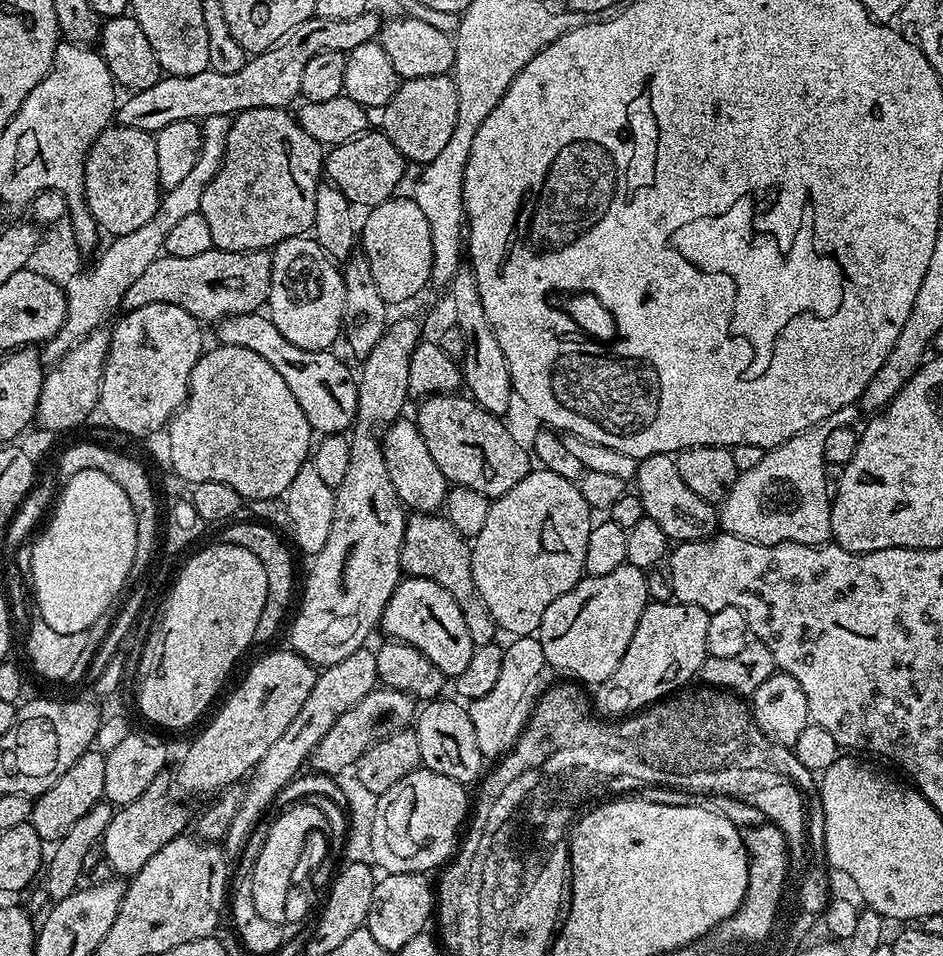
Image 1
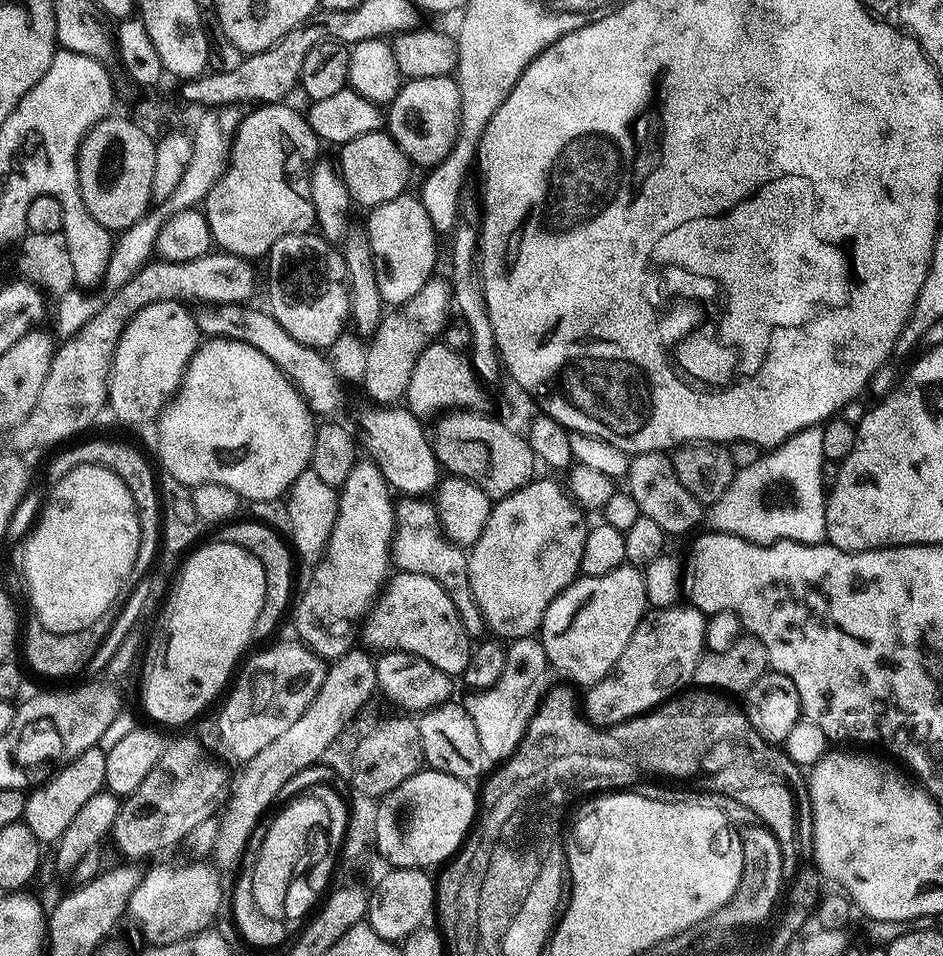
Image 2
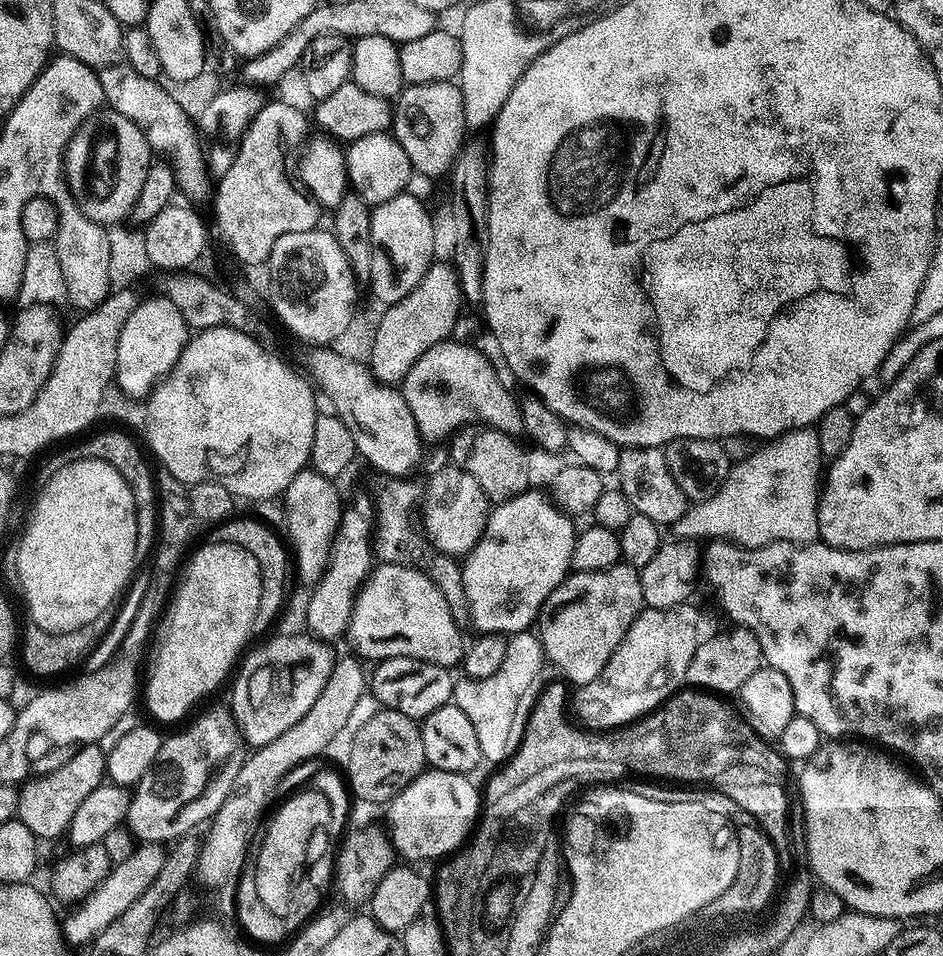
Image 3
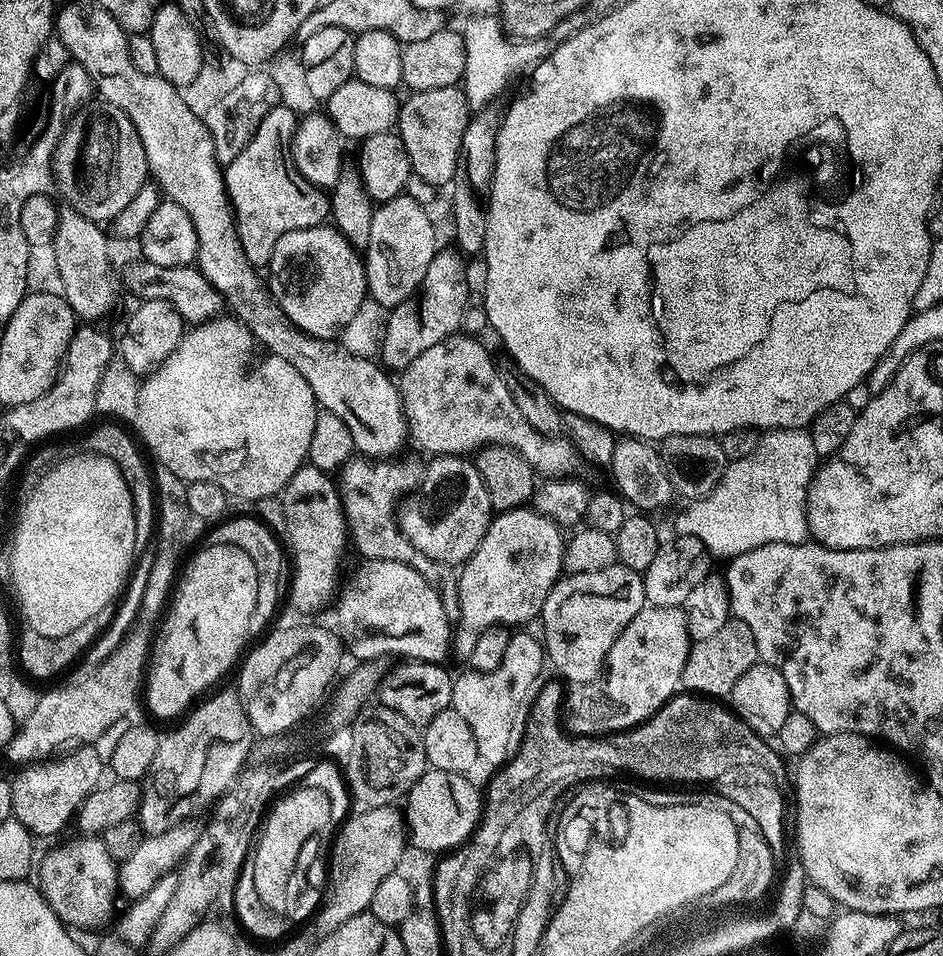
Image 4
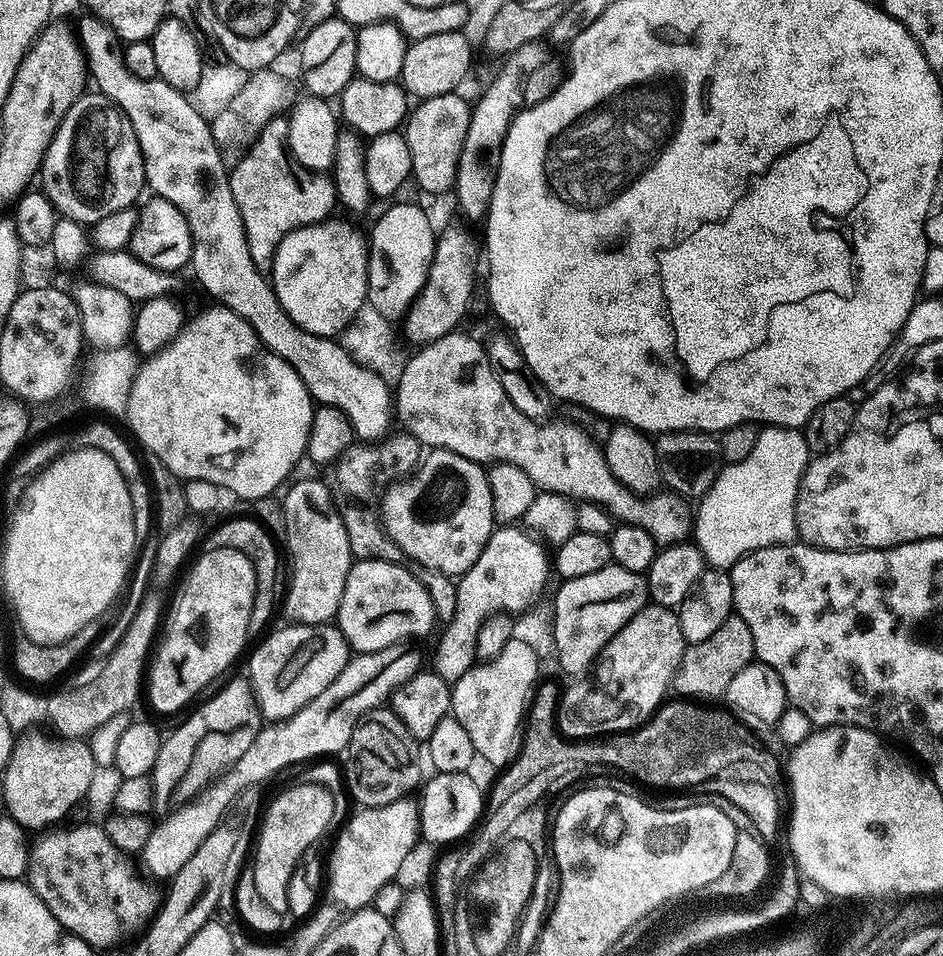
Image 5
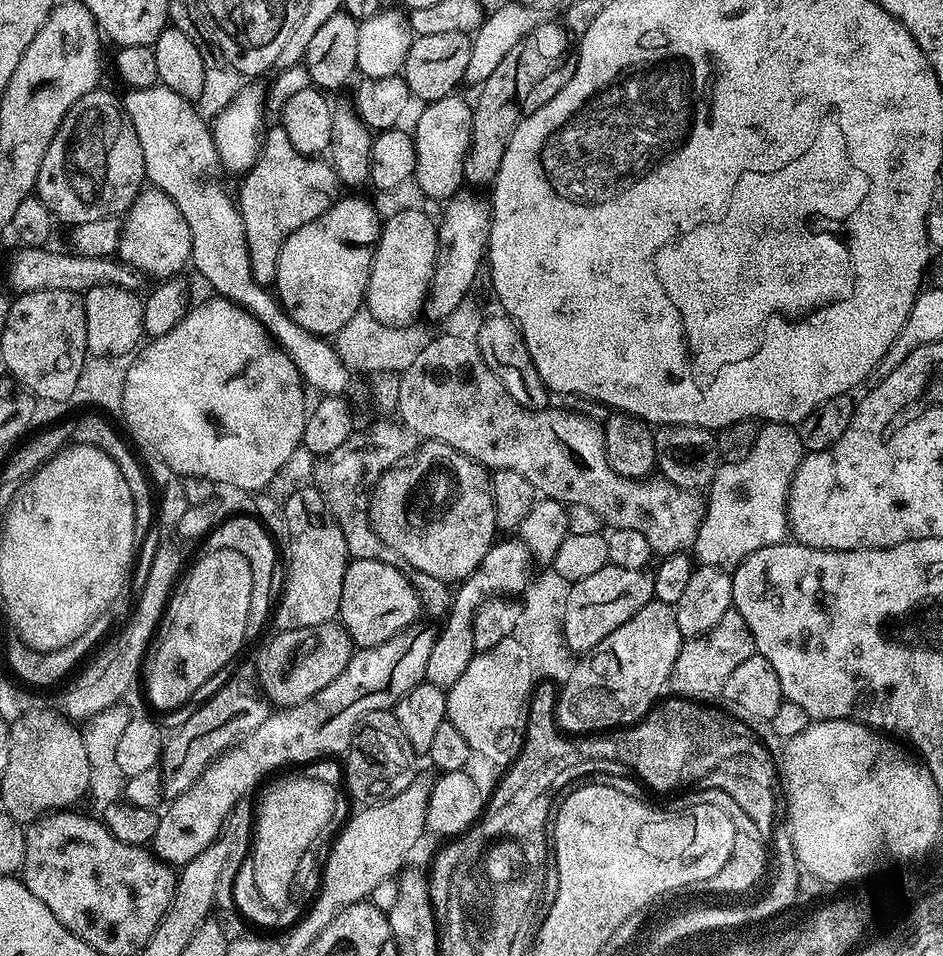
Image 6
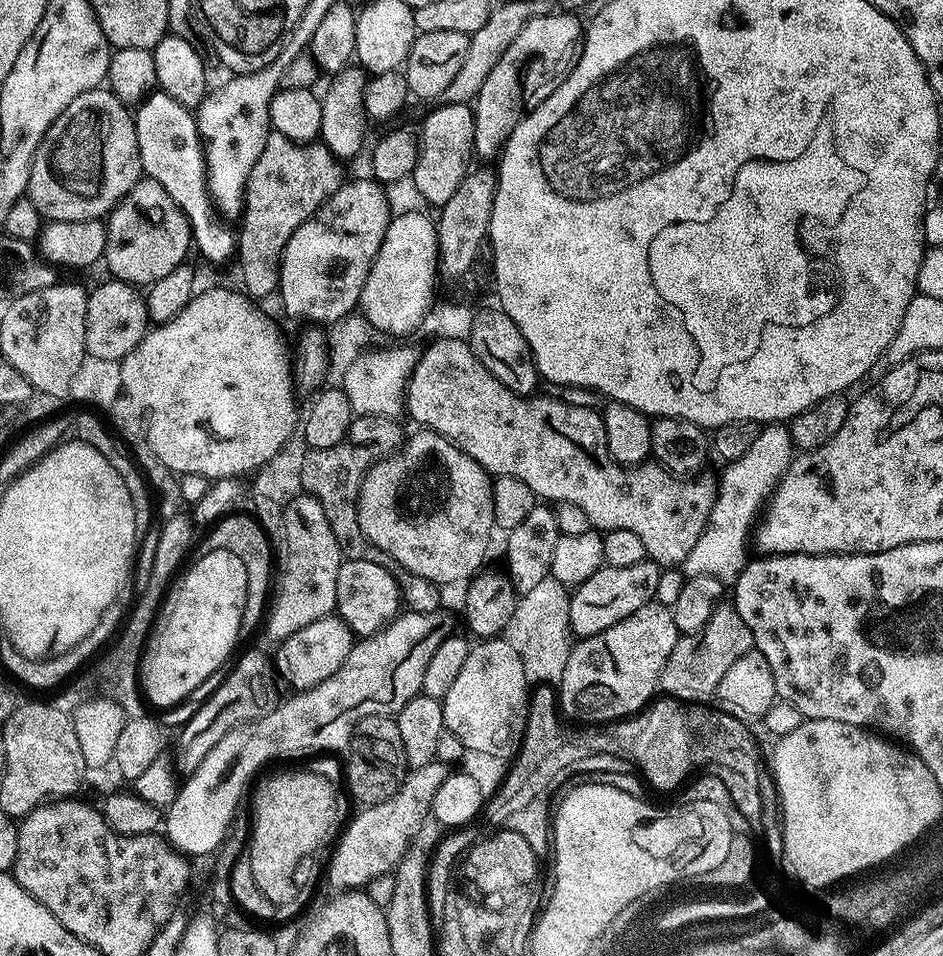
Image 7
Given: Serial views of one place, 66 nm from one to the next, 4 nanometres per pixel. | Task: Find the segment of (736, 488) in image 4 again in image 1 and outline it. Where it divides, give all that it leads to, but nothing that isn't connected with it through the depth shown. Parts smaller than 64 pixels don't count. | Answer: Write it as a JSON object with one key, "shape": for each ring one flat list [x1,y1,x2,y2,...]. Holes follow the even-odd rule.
{"shape":[[817,426,799,432,794,438,782,442,776,448,765,451,762,462,737,475,730,494,718,508,718,524,725,533,741,536,755,544,814,544,821,545,831,537,832,502,830,480,824,462,828,428]]}

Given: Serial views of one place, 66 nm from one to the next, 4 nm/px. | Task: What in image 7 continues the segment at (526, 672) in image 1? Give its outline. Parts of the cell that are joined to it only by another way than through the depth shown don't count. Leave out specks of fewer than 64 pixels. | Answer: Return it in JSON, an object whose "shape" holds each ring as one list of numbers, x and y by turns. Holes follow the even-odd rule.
{"shape":[[488,638,471,649,462,666,458,670,458,678,454,678,454,686,444,695,444,727,453,732,462,742,465,750,481,752,493,758,500,758,503,752,517,747,518,741,523,737,524,725,528,718,528,705,530,703,530,685,523,673,522,660,514,652,504,638]]}

